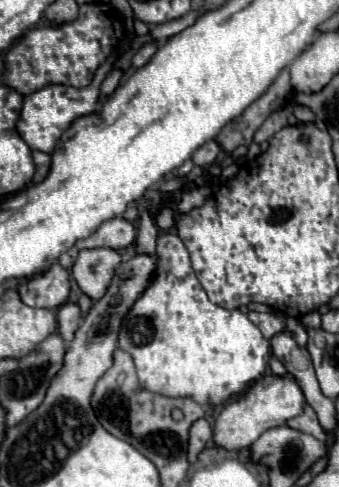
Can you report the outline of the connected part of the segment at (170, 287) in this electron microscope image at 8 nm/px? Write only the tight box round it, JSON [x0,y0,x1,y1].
[118,234,270,406]

